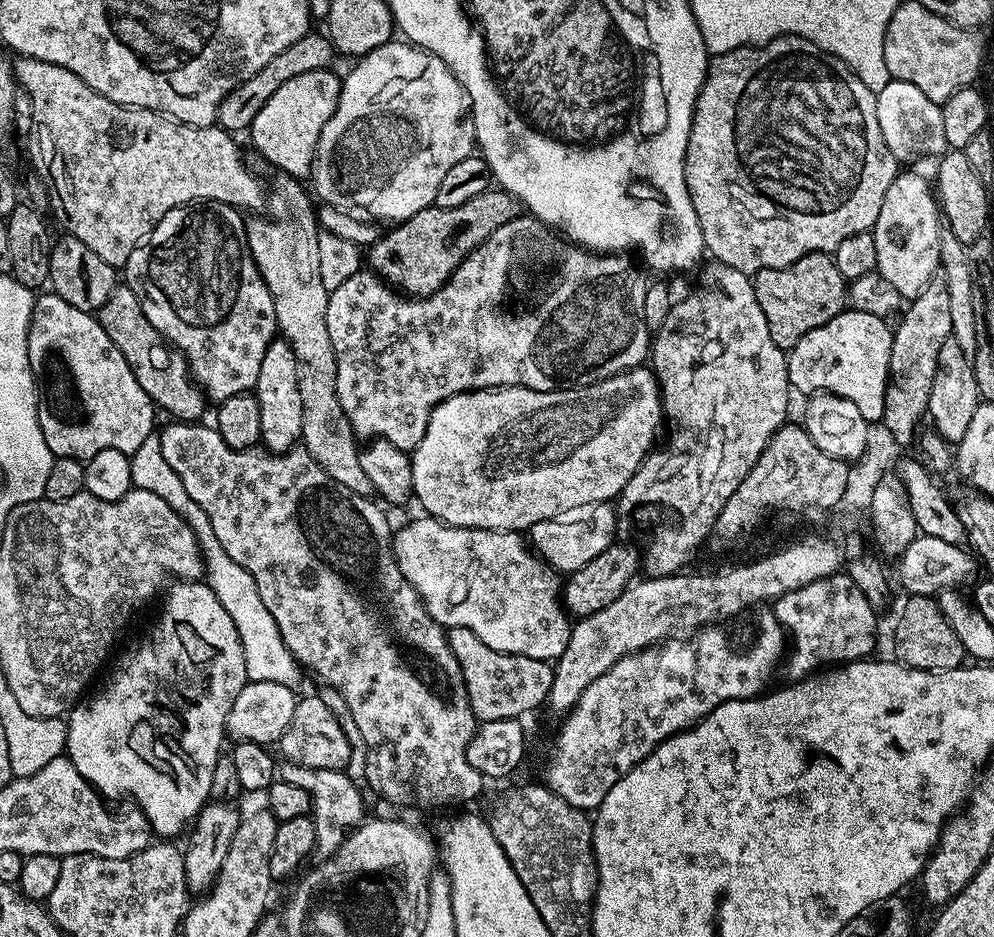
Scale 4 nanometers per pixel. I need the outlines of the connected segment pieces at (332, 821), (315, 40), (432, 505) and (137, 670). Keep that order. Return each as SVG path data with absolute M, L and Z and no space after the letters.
M284 762L278 768L279 779L302 786L312 799L311 815L316 826L318 841L314 852L320 858L327 858L336 853L342 846L345 836L360 827L366 819L364 813L364 796L359 792L357 781L337 770L322 770L321 768L307 768L301 764Z
M310 30L305 36L298 38L298 42L294 42L294 46L286 46L286 50L282 50L282 54L270 58L270 62L266 62L266 66L262 66L262 70L258 70L258 74L246 78L246 82L242 82L234 90L230 90L230 94L226 94L226 98L222 98L222 102L218 106L216 124L225 132L247 133L254 122L254 114L258 114L258 110L262 110L262 106L266 106L270 94L276 93L278 86L290 82L290 78L294 78L298 74L306 74L306 70L329 67L333 63L332 56L334 57L334 49L327 35L320 33L319 36L316 30Z
M648 366L627 368L625 372L614 374L596 384L588 384L584 388L559 388L557 392L539 392L533 388L519 386L460 392L457 396L451 396L450 399L442 401L432 411L426 426L426 434L422 434L422 442L418 442L418 446L410 453L413 470L412 496L415 503L418 502L424 507L423 511L427 515L455 528L481 528L482 530L523 533L533 528L538 522L563 517L573 512L575 508L588 508L592 504L615 501L626 486L626 482L630 482L630 478L638 470L640 463L649 452L653 451L657 443L656 431L660 428L660 420L662 421L660 384L656 381L655 372Z
M180 580L173 583L167 592L163 597L163 600L165 599L164 609L161 610L160 617L157 618L156 625L152 628L152 633L133 652L121 654L120 665L113 670L108 685L89 704L77 703L72 711L67 713L68 746L66 755L69 760L74 762L78 774L82 774L82 778L86 778L86 782L90 782L101 797L112 801L118 799L119 796L133 796L137 800L133 801L143 812L148 820L148 825L157 837L176 838L172 836L178 835L184 827L185 831L195 821L197 814L204 809L205 804L209 803L210 778L214 778L214 766L223 749L220 747L223 746L224 740L226 741L230 706L234 706L234 698L238 698L238 694L244 689L245 684L249 683L249 678L246 674L246 658L242 650L242 642L238 638L238 630L234 630L234 618L230 618L230 614L226 614L226 609L222 607L222 602L218 602L210 585L206 582Z

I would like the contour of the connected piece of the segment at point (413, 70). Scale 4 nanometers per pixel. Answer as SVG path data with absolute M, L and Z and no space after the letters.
M400 38L387 40L382 46L378 46L367 52L366 55L359 57L353 64L356 65L348 73L343 73L338 106L334 106L334 114L330 114L330 122L326 122L326 126L322 126L322 134L318 138L316 157L312 163L312 175L310 177L313 188L311 191L320 204L329 204L345 210L361 208L365 212L361 212L365 217L376 222L409 220L411 216L418 214L418 210L426 210L435 205L438 186L442 186L443 180L446 179L446 173L453 166L458 166L458 162L462 162L462 158L473 155L476 148L476 135L474 134L474 122L470 115L468 96L464 93L464 88L458 82L456 75L450 70L450 66L446 66L446 62L442 62L442 58L438 58L424 48L417 48L416 45L407 43Z

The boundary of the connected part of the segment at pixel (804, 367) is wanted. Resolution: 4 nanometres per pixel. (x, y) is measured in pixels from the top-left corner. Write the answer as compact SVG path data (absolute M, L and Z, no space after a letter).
M855 310L839 312L818 330L807 332L787 353L789 385L803 394L833 392L854 402L864 419L883 421L893 334L888 324L883 316Z

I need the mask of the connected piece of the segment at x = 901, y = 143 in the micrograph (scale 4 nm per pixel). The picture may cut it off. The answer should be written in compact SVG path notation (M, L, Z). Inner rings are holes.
M892 79L885 89L877 93L876 109L883 140L898 162L924 156L936 158L949 151L946 130L942 126L942 107L927 98L918 86Z

